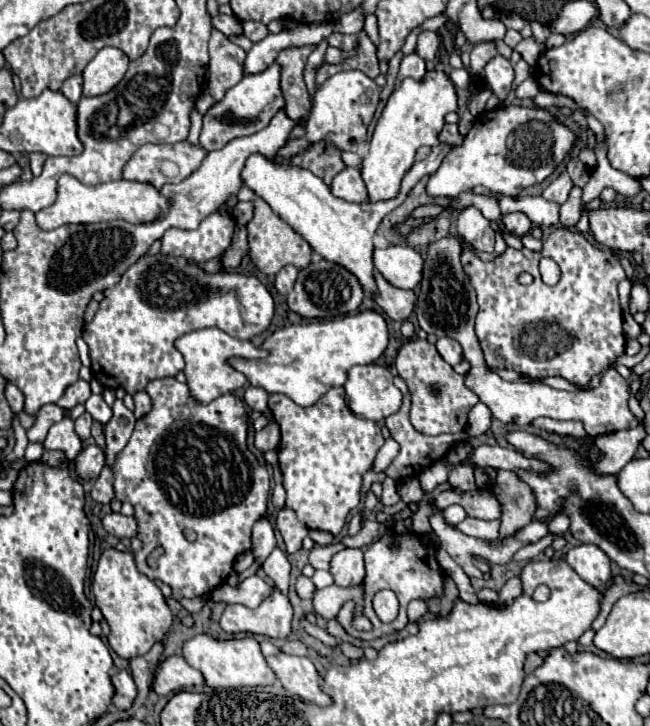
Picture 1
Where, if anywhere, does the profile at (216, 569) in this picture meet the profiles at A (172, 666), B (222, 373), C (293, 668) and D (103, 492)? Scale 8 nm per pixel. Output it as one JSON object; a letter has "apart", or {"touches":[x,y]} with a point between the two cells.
{"A":"apart","B":{"touches":[203,403]},"C":"apart","D":{"touches":[112,483]}}

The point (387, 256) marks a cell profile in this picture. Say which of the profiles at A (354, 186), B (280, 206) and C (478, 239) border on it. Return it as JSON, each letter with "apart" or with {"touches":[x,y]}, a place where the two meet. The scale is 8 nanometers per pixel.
{"A":"apart","B":{"touches":[372,260]},"C":"apart"}

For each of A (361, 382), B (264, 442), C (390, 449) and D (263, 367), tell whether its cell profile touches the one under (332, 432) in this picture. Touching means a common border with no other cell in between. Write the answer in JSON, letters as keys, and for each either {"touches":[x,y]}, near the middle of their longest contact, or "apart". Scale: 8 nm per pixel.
{"A":{"touches":[353,411]},"B":{"touches":[279,432]},"C":{"touches":[376,453]},"D":{"touches":[299,404]}}

